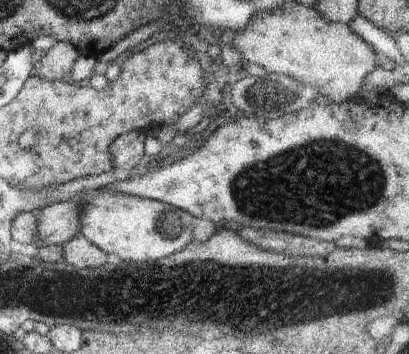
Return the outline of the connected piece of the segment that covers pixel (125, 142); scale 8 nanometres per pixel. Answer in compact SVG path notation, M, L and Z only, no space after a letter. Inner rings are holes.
M131 130L117 136L108 149L115 168L127 171L138 169L137 164L144 155L146 134L146 130Z

